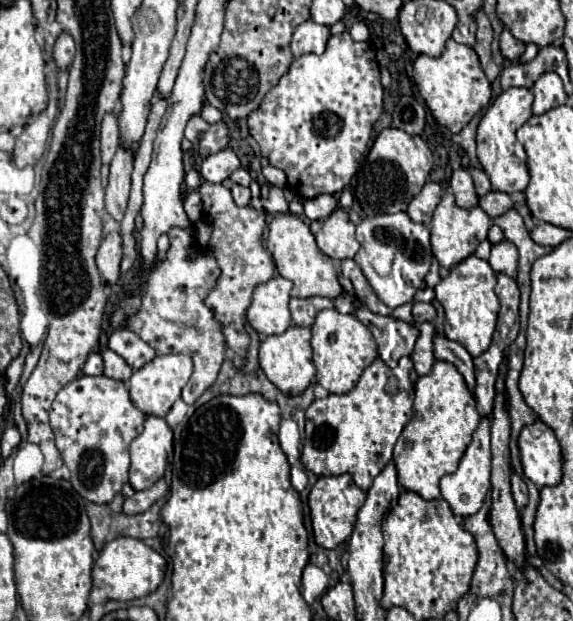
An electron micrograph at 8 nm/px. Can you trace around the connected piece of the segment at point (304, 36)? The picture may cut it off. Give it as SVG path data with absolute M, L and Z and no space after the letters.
M306 21L292 35L292 53L294 57L306 55L306 53L322 55L328 39L330 39L330 27L318 25L314 21Z

